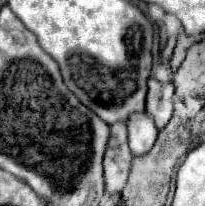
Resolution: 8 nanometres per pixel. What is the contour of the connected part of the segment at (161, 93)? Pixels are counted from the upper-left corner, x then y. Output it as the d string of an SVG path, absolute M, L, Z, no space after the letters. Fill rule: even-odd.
M155 78L149 80L147 108L145 110L155 118L157 128L163 128L169 122L171 114L173 114L173 92L175 92L173 82L161 84Z

